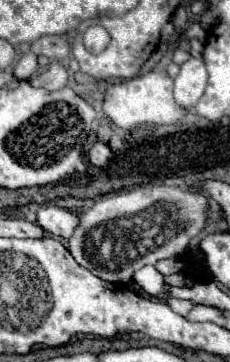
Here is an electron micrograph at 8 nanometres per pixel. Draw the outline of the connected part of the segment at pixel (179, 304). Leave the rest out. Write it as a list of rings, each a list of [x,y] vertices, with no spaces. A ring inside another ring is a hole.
[[[169,298],[167,304],[171,306],[173,312],[177,312],[181,316],[187,316],[187,312],[193,308],[193,302],[189,302],[189,300],[177,300],[177,298]]]

